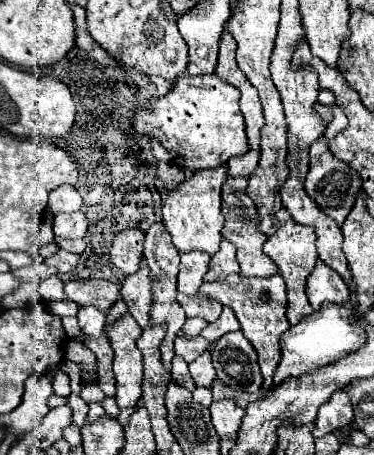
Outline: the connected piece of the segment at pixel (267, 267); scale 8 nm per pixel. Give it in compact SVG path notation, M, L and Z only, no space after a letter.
M228 177L222 185L222 213L224 213L224 227L222 227L222 237L228 239L230 243L236 245L238 249L238 263L240 263L240 275L244 277L268 277L278 273L278 267L274 261L262 251L262 245L266 241L266 235L258 231L258 213L250 197L246 195L246 177Z

